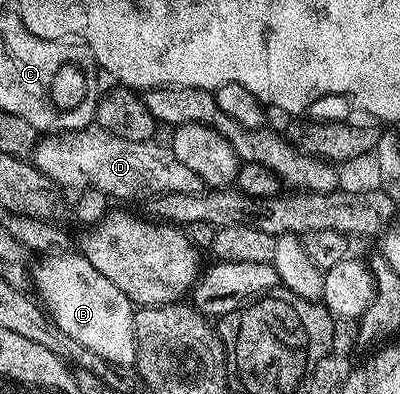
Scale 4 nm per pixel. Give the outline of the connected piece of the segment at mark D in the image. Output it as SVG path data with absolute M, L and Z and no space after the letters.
M94 124L83 130L53 132L44 137L35 154L35 165L66 191L98 190L113 200L137 198L144 190L154 196L175 192L200 194L206 189L205 182L175 157L173 149L160 146L159 142L123 140L123 136L115 136Z

